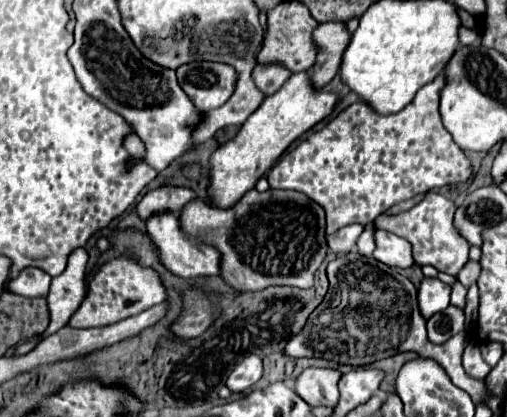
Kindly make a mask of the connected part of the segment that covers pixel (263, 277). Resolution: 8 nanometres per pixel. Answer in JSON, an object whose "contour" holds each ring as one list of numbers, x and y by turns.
{"contour":[[250,189,234,207,230,209,210,209,204,205,202,199,196,199,182,211,180,215,180,227,184,233,191,238,201,242,211,243,204,239,204,233,208,229,218,229,220,235,218,240,212,241,221,253,220,276,228,283,234,281,234,271,242,269,244,273,244,289,256,291,256,289,266,289,270,285,292,285,300,289,310,289,314,285,314,273,318,271,320,263,326,257,328,245,326,245,326,235,324,235,324,211,318,207,314,201,306,199,306,195,296,193,296,191,264,191,258,193,256,189]]}

